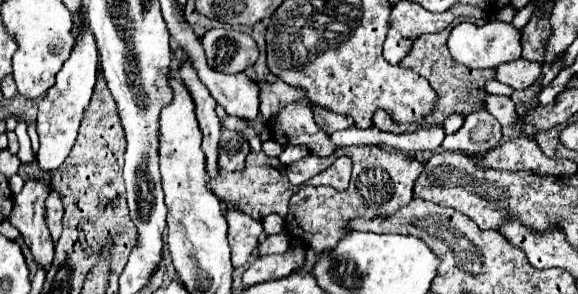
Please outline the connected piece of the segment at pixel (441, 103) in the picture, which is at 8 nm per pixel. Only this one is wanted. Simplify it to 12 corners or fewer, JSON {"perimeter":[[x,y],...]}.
{"perimeter":[[440,33],[414,41],[400,67],[414,69],[436,91],[430,125],[452,113],[484,109],[484,83],[492,69],[456,63],[446,35]]}

